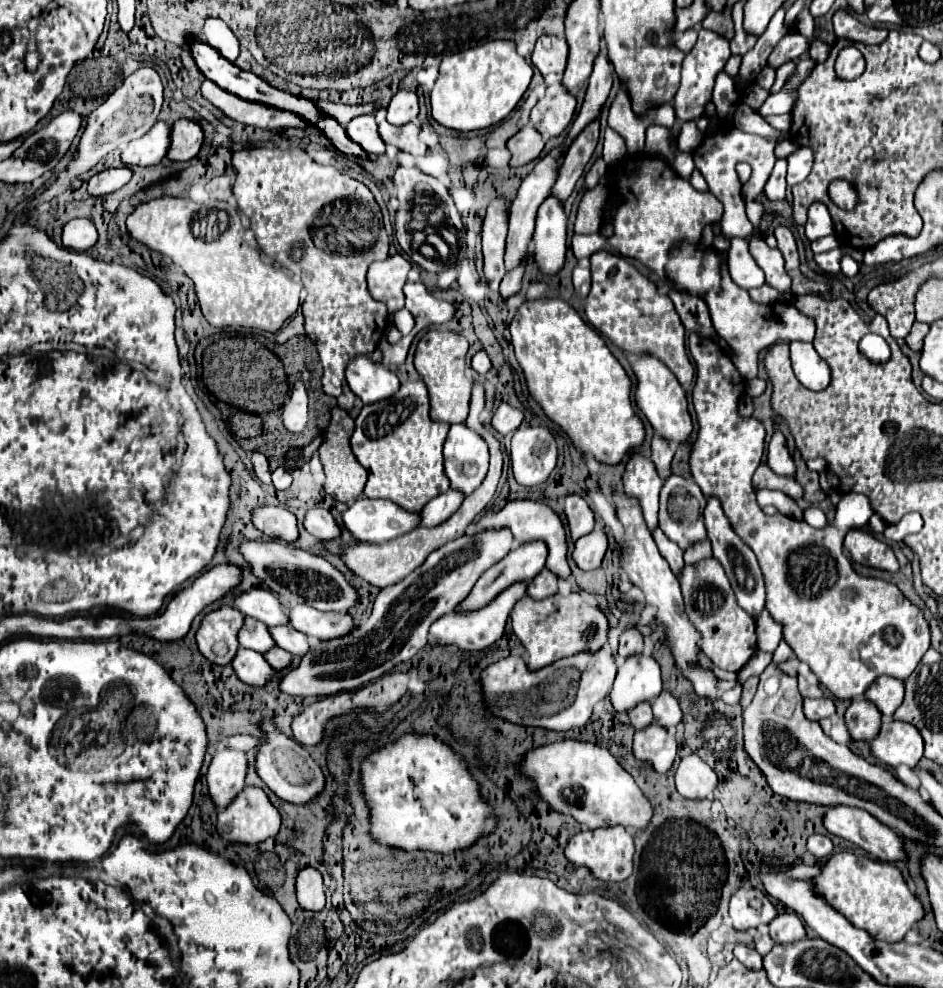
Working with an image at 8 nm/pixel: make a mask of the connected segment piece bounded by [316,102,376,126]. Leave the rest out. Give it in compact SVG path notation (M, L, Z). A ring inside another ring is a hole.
M316 102L318 108L328 114L334 116L342 126L346 126L352 118L362 116L362 114L374 114L376 106L374 104L366 104L366 106L342 106L342 104L332 104L332 102Z

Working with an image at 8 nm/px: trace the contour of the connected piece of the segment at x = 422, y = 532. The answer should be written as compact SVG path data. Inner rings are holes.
M490 468L484 482L462 502L462 506L442 524L434 526L434 528L416 528L404 536L398 536L386 544L354 544L354 546L344 546L342 550L342 560L346 564L346 568L360 576L362 580L366 580L368 584L372 586L378 586L378 588L386 588L386 586L392 586L396 582L400 582L406 574L410 574L412 570L416 570L418 566L424 564L424 560L428 558L428 554L432 550L438 550L440 546L444 546L446 542L450 540L456 540L458 536L462 536L468 528L468 524L488 506L488 502L492 500L494 492L496 492L496 486L498 486L498 480L500 480L500 474L502 474L502 468Z

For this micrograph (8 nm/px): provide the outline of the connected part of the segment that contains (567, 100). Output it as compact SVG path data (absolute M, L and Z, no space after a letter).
M554 82L552 86L546 88L546 94L532 108L532 114L530 114L532 126L544 138L560 136L564 128L572 122L576 104L578 104L576 96L570 94L562 82Z

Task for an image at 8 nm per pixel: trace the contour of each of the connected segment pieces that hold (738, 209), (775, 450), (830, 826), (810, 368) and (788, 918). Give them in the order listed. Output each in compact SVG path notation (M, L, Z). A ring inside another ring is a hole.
M720 128L716 134L708 134L704 138L704 144L694 152L696 168L706 178L708 190L724 204L724 216L722 216L722 222L720 222L722 224L722 234L716 236L716 242L722 246L722 250L726 250L724 246L730 244L732 238L752 234L752 224L750 224L750 220L746 218L746 212L744 212L742 182L736 174L736 164L738 162L748 162L752 166L752 180L766 182L772 168L774 168L774 162L776 162L776 156L774 156L776 144L778 144L776 140L752 136L752 134L746 134L738 128L730 128L730 130Z
M774 428L772 440L770 440L770 444L768 444L768 466L770 466L776 474L782 474L782 476L794 476L794 474L796 474L794 460L792 460L790 454L788 454L786 438L784 438L784 434L780 432L780 428Z
M832 806L826 814L824 814L824 828L842 838L842 840L848 840L860 848L864 848L866 852L870 852L874 858L878 860L884 860L884 862L896 862L896 860L906 860L906 854L904 854L904 842L902 838L892 830L888 828L886 824L878 822L874 816L870 816L866 810L862 808L850 808L850 806Z
M792 342L790 344L790 358L794 366L796 378L808 390L824 390L830 384L830 366L818 356L810 342Z
M778 914L770 922L770 936L776 944L788 944L802 940L806 936L806 930L796 914Z

